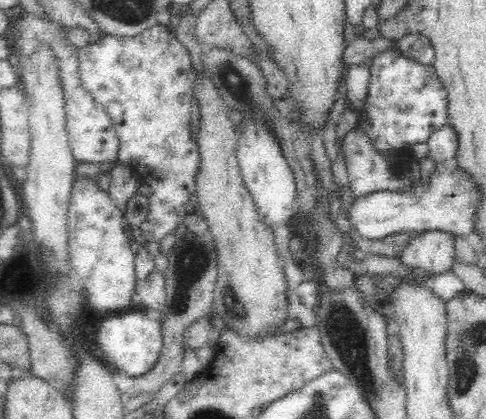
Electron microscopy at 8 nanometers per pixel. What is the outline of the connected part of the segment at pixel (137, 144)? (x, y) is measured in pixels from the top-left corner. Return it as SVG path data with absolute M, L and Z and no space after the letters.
M160 23L143 30L136 36L108 36L101 35L95 43L88 43L86 46L79 48L78 50L78 62L80 68L78 68L78 74L80 75L81 83L83 87L92 95L94 101L98 105L102 106L107 112L107 115L111 118L112 124L116 129L116 134L119 144L119 151L117 154L117 163L129 165L136 172L136 177L142 182L142 184L149 186L154 191L150 194L150 206L149 214L146 222L141 225L142 235L146 241L160 242L167 234L175 234L175 229L178 224L184 223L186 214L186 204L189 202L190 195L194 195L196 191L196 173L198 172L198 165L201 161L201 154L199 153L199 146L197 145L196 137L192 136L190 132L190 108L192 108L192 95L193 86L191 74L188 69L191 67L190 55L184 46L176 39L176 35L169 25L161 25Z

